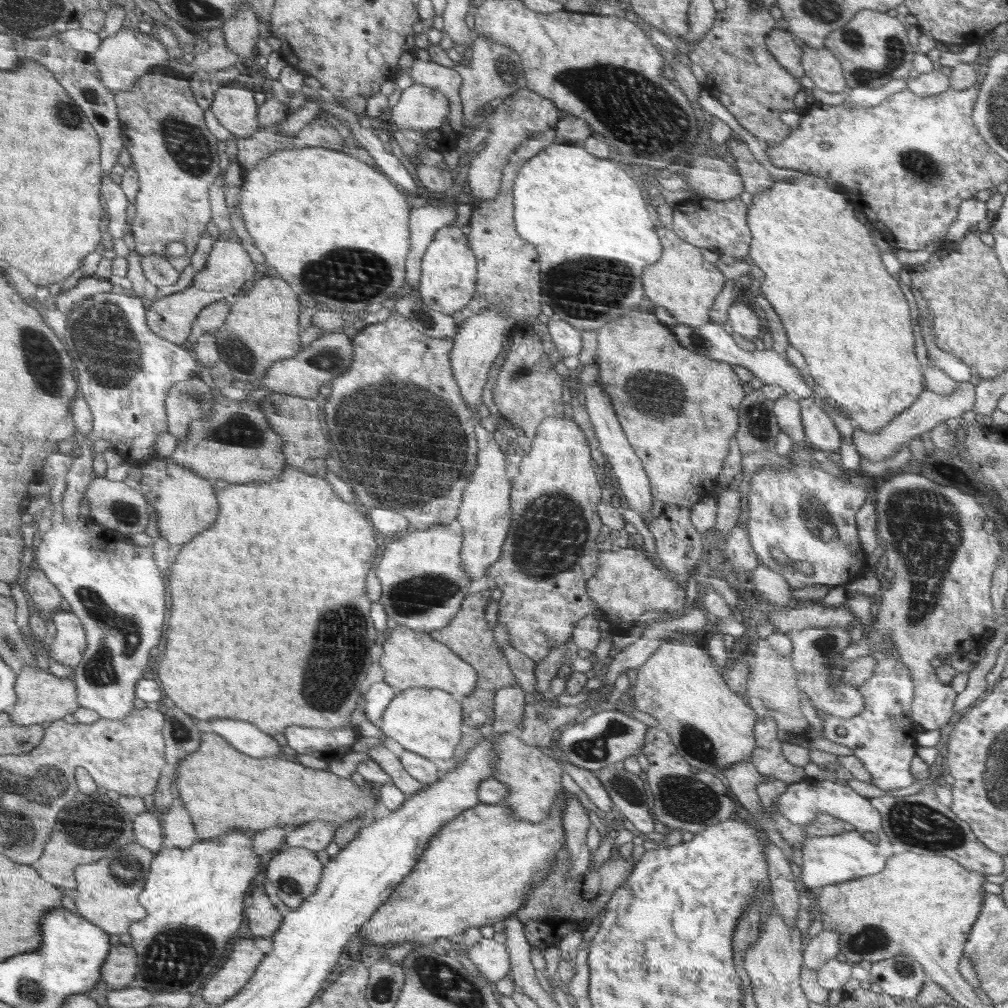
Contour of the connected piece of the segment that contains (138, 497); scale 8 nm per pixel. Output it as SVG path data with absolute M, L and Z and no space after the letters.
M106 475L100 476L89 486L86 498L92 504L92 516L110 528L116 528L118 532L140 535L148 530L152 522L151 504L139 487L131 481L115 482L108 480Z

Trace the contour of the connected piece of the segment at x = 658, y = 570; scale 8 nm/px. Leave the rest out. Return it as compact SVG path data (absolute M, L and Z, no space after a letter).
M642 547L600 552L599 570L587 583L588 593L602 611L603 618L612 627L612 635L625 634L636 626L644 612L670 612L683 608L685 590L679 587L657 560L648 559Z

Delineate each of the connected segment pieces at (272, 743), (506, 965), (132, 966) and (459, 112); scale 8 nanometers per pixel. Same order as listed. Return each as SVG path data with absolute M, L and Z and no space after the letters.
M212 720L207 728L231 741L244 754L256 758L276 757L281 751L272 735L260 732L248 722L242 720Z
M482 937L472 948L466 949L464 953L478 967L480 975L493 984L510 975L510 952L504 943Z
M134 944L114 947L103 966L103 978L110 989L123 989L134 983L139 972L140 956Z
M415 58L410 70L414 83L424 85L445 94L449 100L449 121L457 134L463 130L463 106L459 95L459 88L463 83L459 72L446 66Z

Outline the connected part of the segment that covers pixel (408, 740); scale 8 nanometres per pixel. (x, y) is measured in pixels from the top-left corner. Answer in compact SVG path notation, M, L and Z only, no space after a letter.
M411 688L399 691L390 701L383 712L382 722L378 724L381 732L392 740L396 740L404 749L416 754L428 757L428 760L446 760L455 754L460 738L460 726L462 726L462 711L460 704L450 696L449 692L437 688Z

